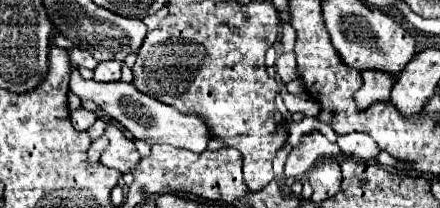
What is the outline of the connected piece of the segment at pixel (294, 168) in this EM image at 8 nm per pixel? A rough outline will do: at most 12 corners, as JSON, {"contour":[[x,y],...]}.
{"contour":[[318,131],[292,147],[286,177],[304,175],[318,159],[338,157],[338,145]]}

